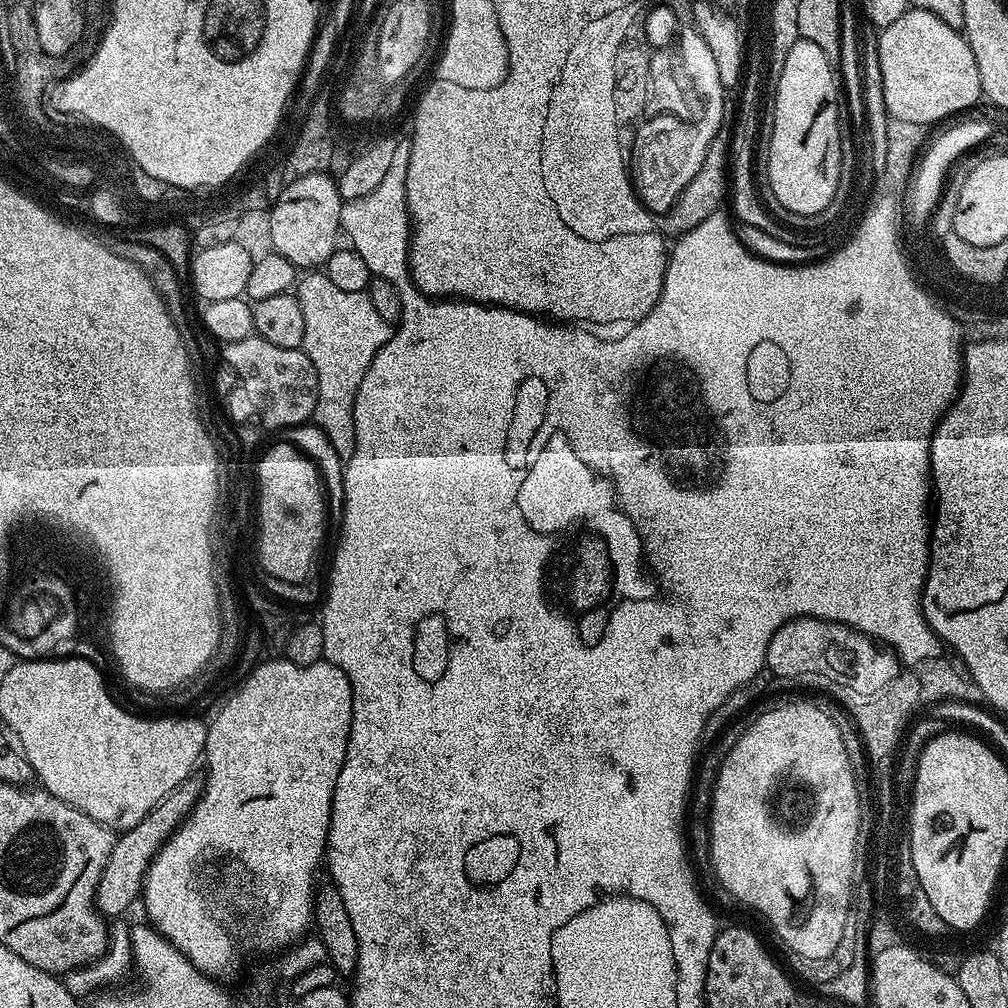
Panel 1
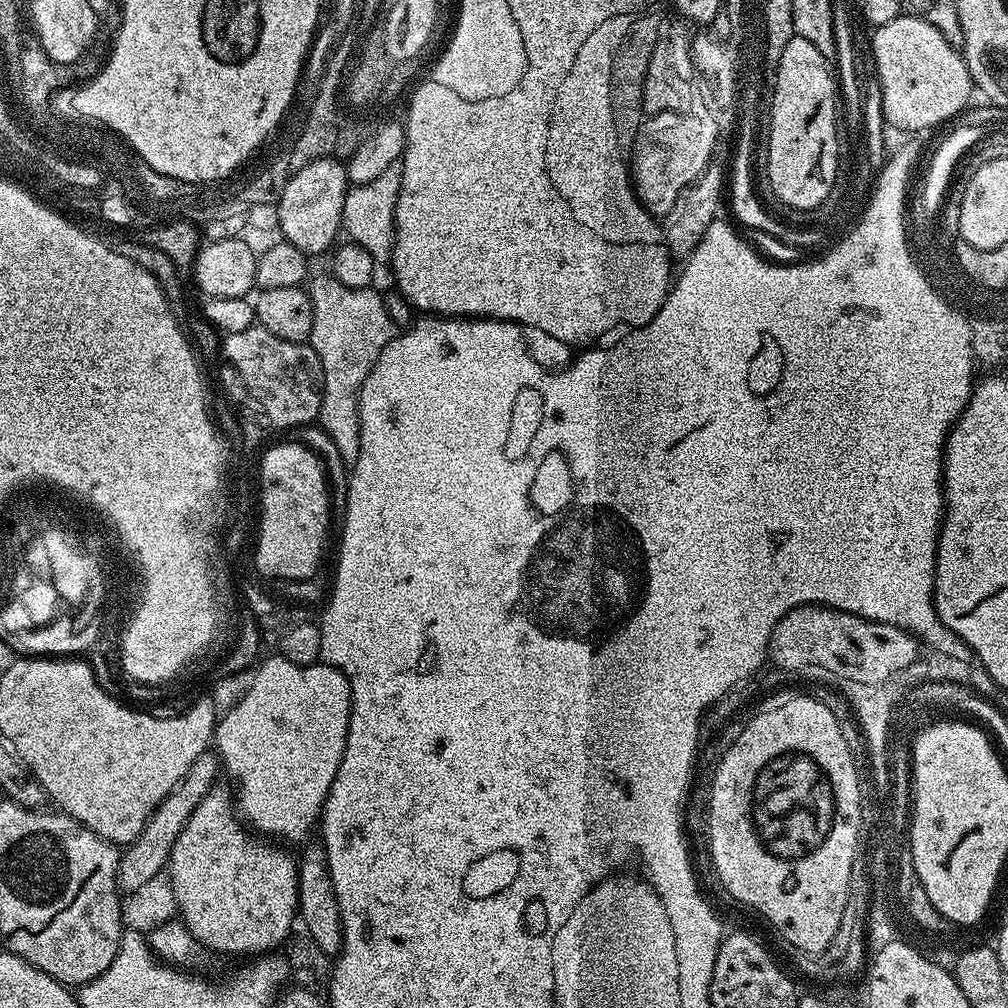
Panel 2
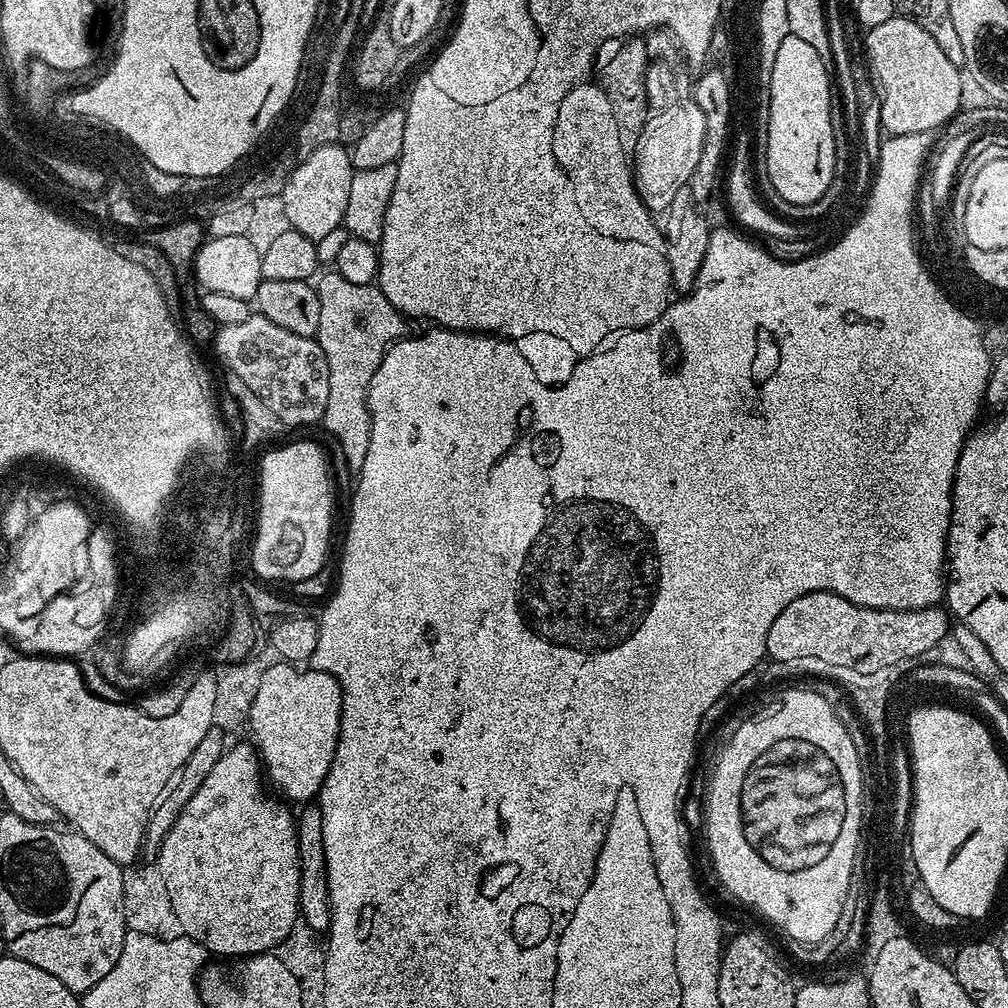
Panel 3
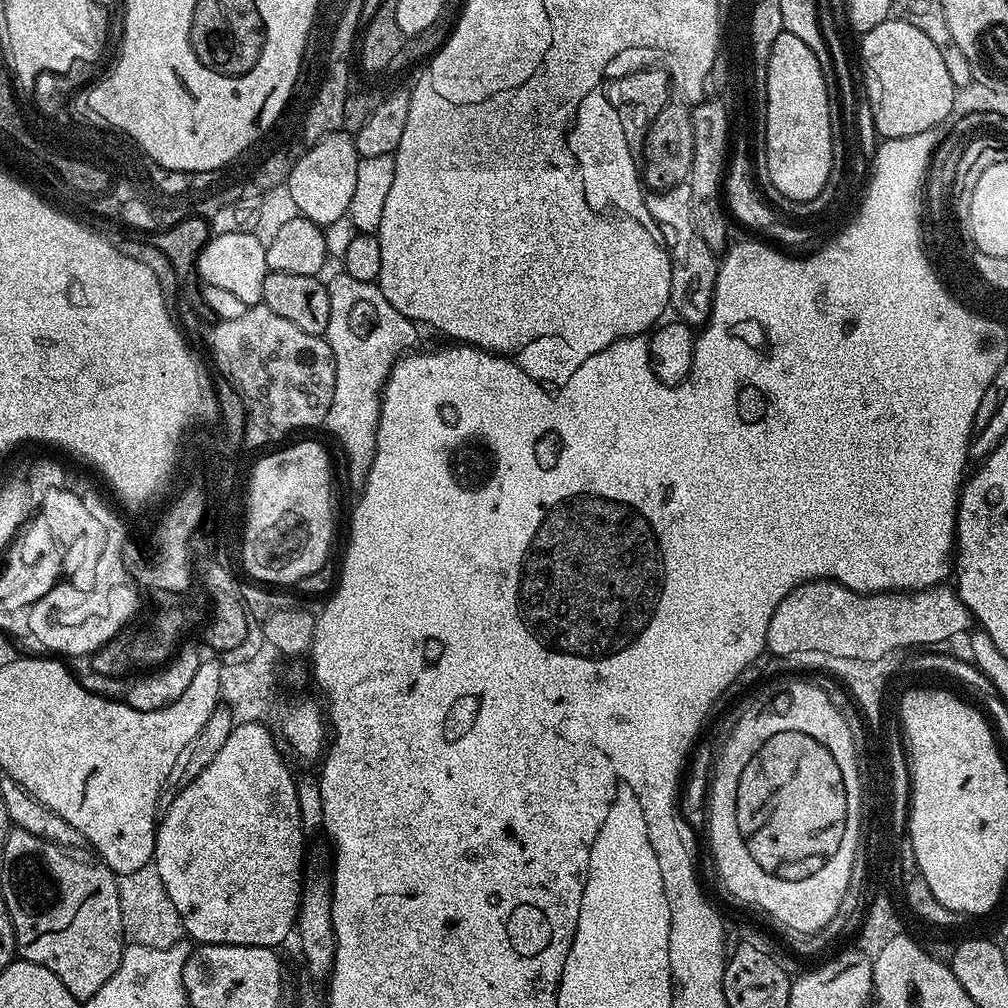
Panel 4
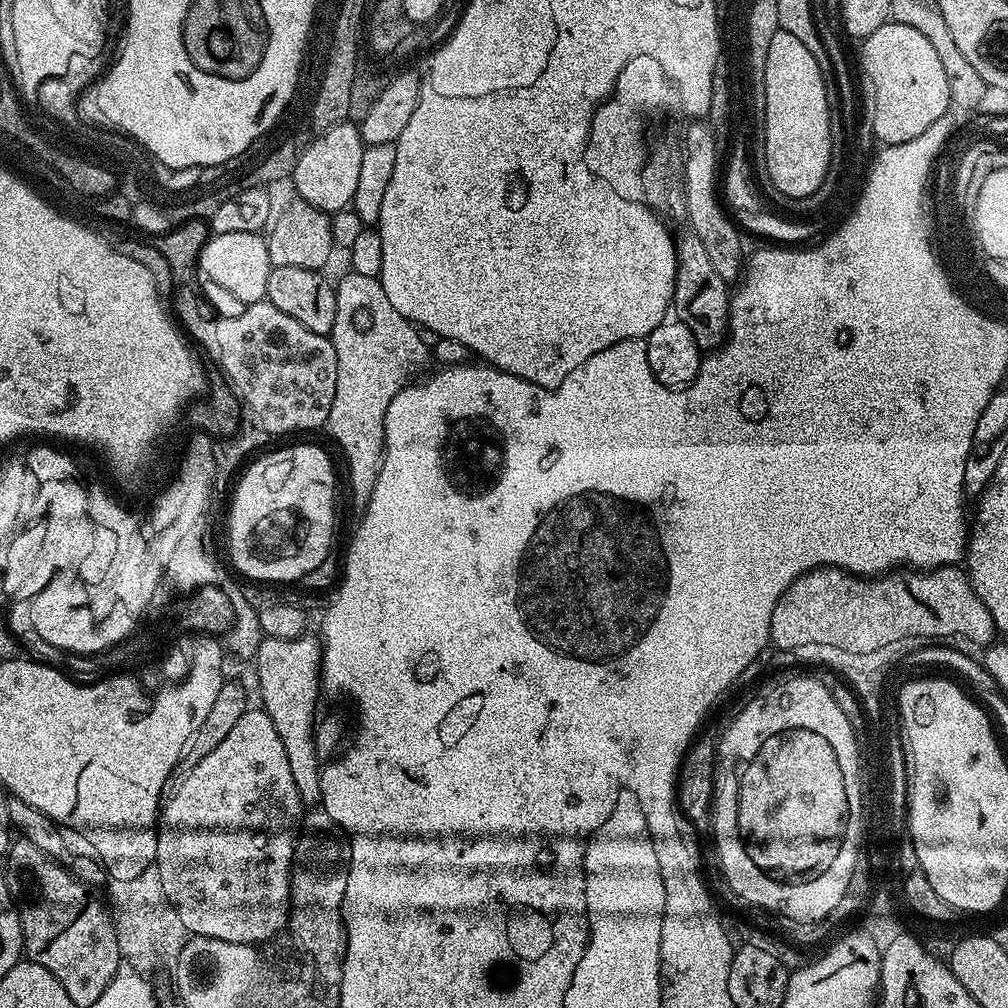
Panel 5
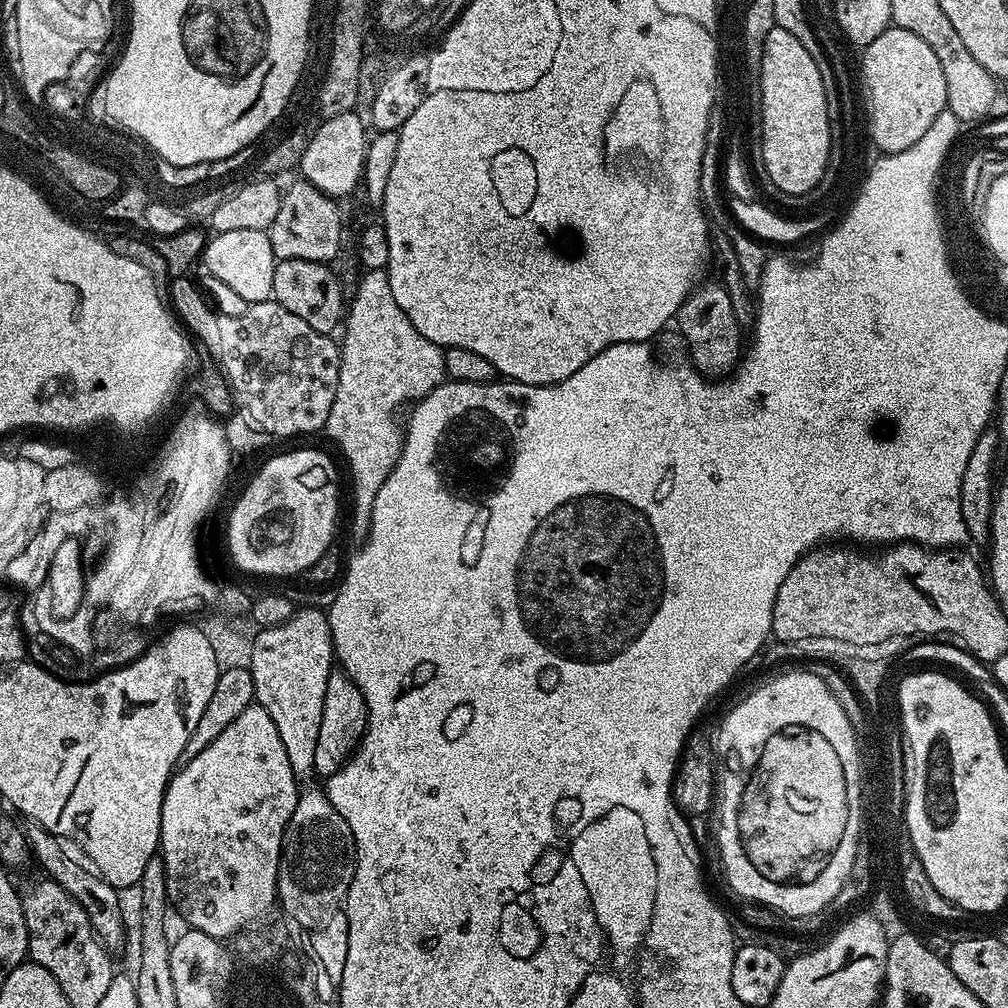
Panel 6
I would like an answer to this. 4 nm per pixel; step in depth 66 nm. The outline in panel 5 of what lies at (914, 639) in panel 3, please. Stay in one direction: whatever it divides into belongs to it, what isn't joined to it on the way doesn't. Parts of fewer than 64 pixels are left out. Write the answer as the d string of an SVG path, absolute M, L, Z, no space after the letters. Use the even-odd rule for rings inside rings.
M949 566L947 568L933 568L931 570L893 570L883 576L875 578L861 578L854 576L850 572L845 572L843 568L814 568L807 572L805 576L800 576L784 591L778 598L778 602L774 606L774 614L770 622L770 640L776 648L793 648L794 646L806 646L806 642L818 642L822 646L834 646L840 654L849 652L852 656L864 656L875 654L880 649L890 646L899 645L899 640L908 640L911 636L965 636L968 640L973 640L979 646L987 646L997 639L996 623L990 614L990 610L986 610L986 606L982 602L982 598L978 598L978 594L973 590L971 582L968 580L967 571L960 566Z

